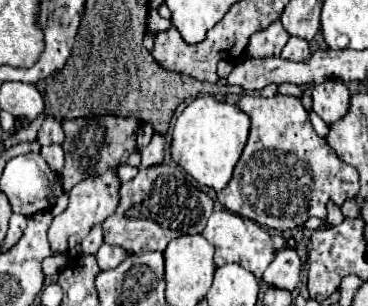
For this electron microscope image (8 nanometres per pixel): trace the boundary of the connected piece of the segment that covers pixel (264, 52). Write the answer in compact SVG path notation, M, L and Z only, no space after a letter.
M276 21L270 27L256 31L250 37L246 51L248 51L250 57L258 57L258 59L278 57L282 47L286 45L286 41L288 41L288 33L286 33L286 29L282 29L282 23Z

